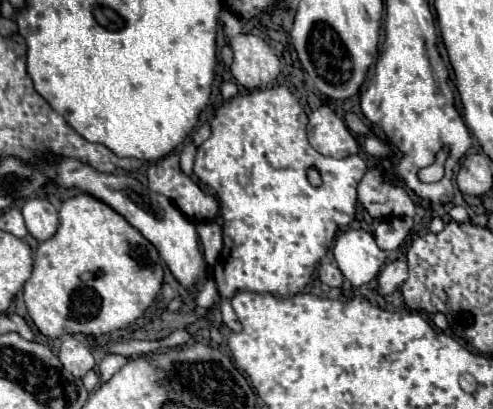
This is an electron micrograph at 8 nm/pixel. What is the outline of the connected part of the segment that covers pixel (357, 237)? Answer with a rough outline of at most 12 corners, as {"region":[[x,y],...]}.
{"region":[[346,230],[334,260],[352,286],[368,284],[386,264],[366,230]]}

